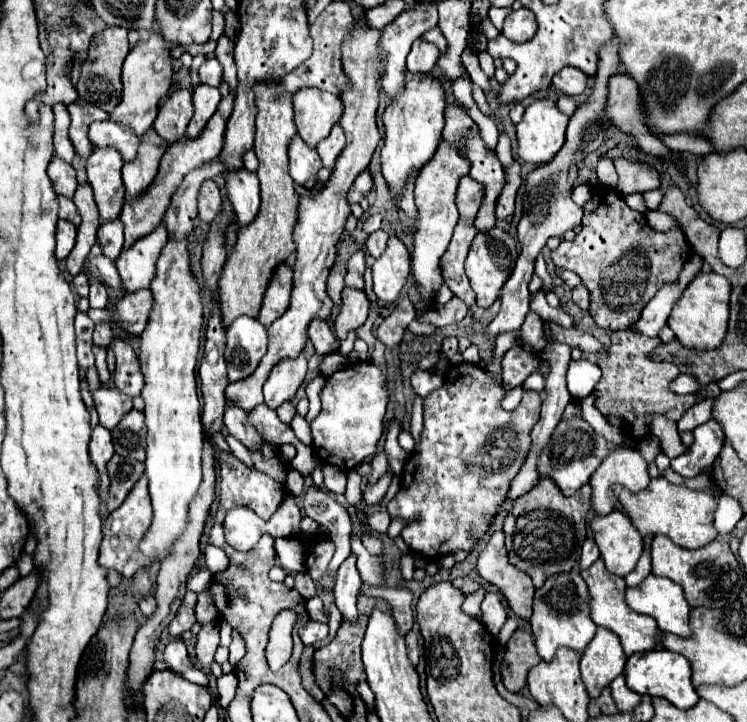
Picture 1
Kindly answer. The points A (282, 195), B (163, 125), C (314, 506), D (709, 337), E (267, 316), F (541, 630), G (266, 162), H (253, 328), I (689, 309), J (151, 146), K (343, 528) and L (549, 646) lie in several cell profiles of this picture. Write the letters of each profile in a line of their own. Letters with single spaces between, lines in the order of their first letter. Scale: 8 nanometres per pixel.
A G
B
C K
D I
E
F L
H
J

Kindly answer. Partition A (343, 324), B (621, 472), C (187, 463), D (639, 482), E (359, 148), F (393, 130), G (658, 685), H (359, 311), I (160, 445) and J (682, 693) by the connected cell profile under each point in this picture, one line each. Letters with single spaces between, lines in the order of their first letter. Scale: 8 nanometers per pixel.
A H
B D
C I
E
F
G J

